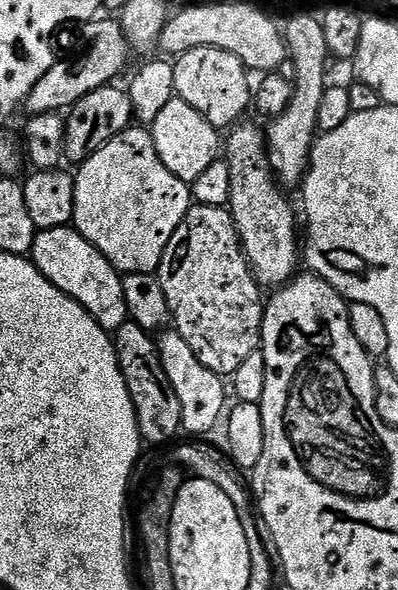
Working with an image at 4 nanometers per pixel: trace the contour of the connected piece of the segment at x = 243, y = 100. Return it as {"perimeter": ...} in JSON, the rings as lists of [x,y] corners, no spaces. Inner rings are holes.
{"perimeter":[[[199,47],[176,58],[173,66],[175,71],[175,94],[182,97],[211,127],[218,131],[228,131],[242,120],[241,117],[251,109],[251,81],[250,70],[235,55],[222,49],[208,49]]]}

